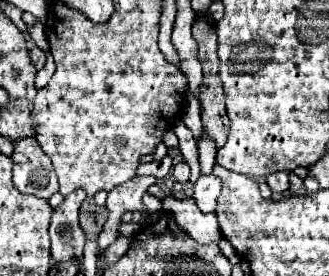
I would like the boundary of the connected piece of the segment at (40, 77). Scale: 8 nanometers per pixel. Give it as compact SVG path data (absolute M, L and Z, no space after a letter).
M47 54L47 62L45 62L45 66L35 74L35 88L37 88L37 90L39 90L39 88L43 88L43 86L47 84L47 80L53 76L53 72L55 72L53 56L51 56L51 54Z

